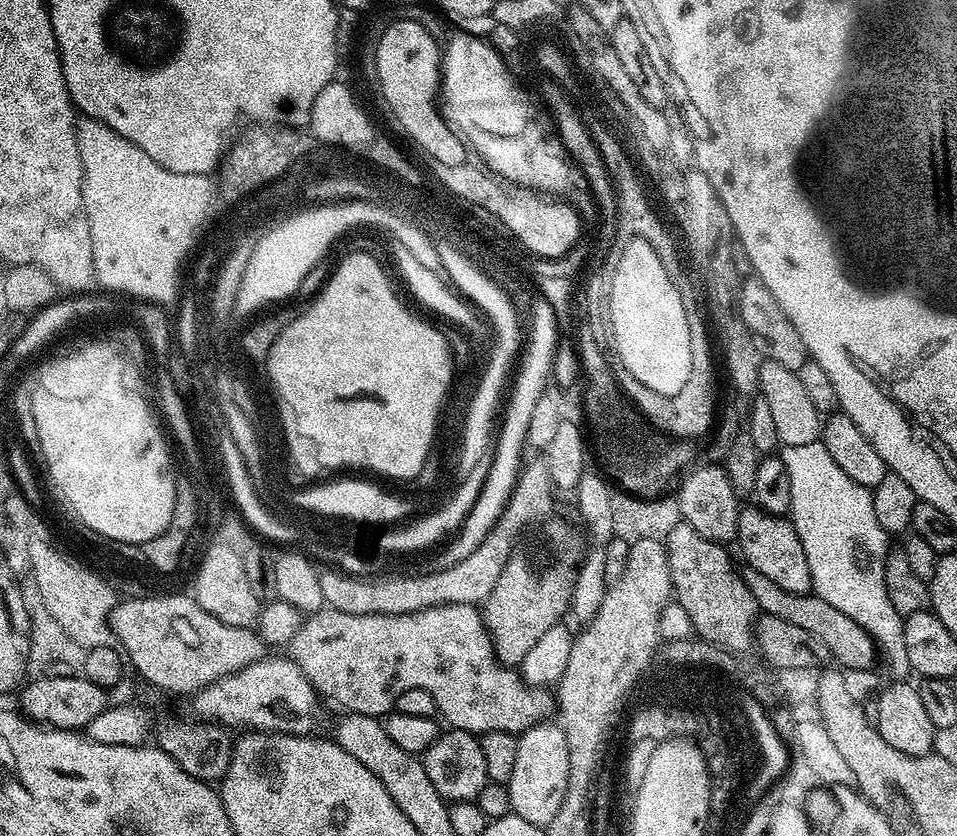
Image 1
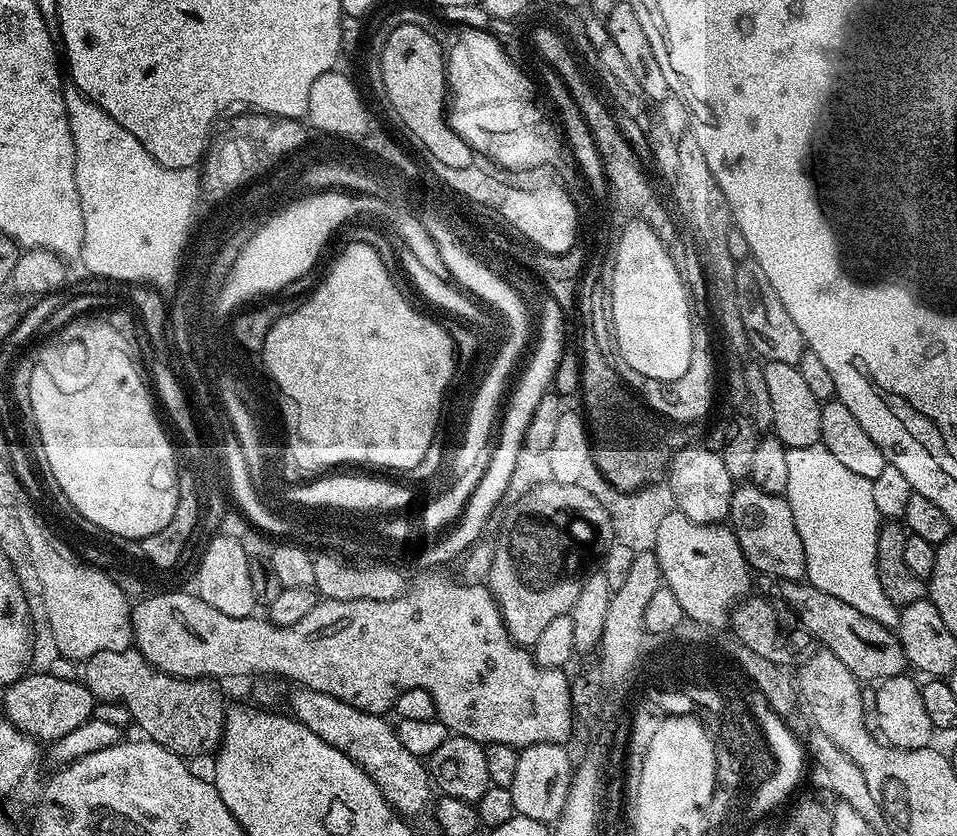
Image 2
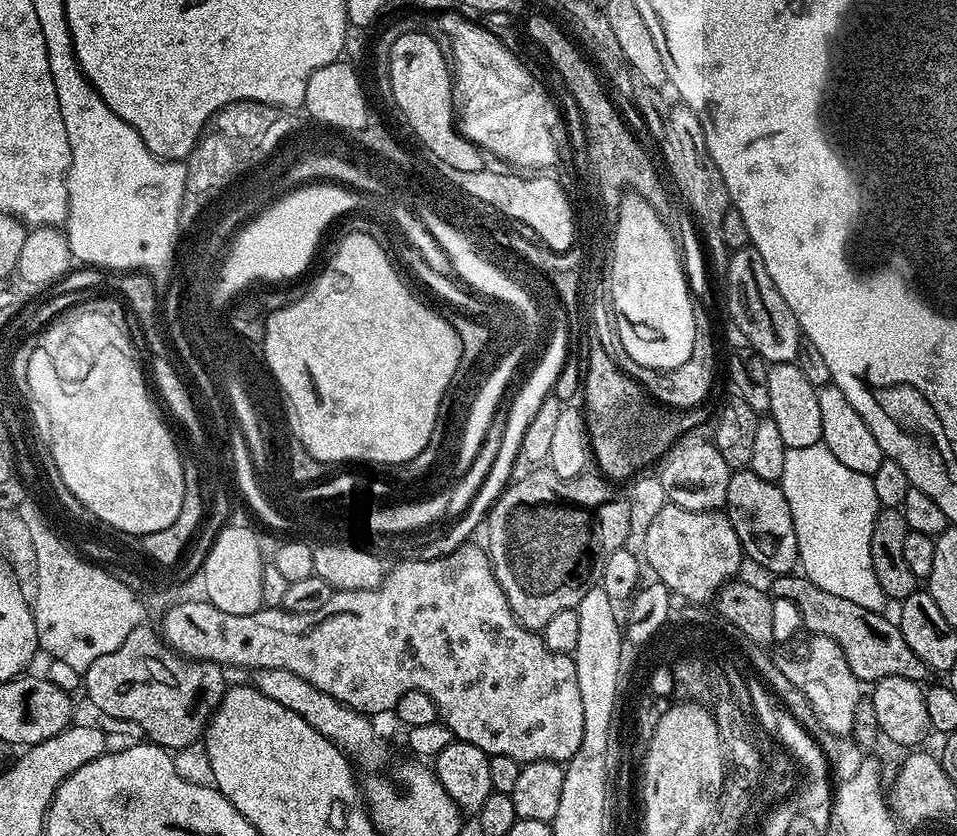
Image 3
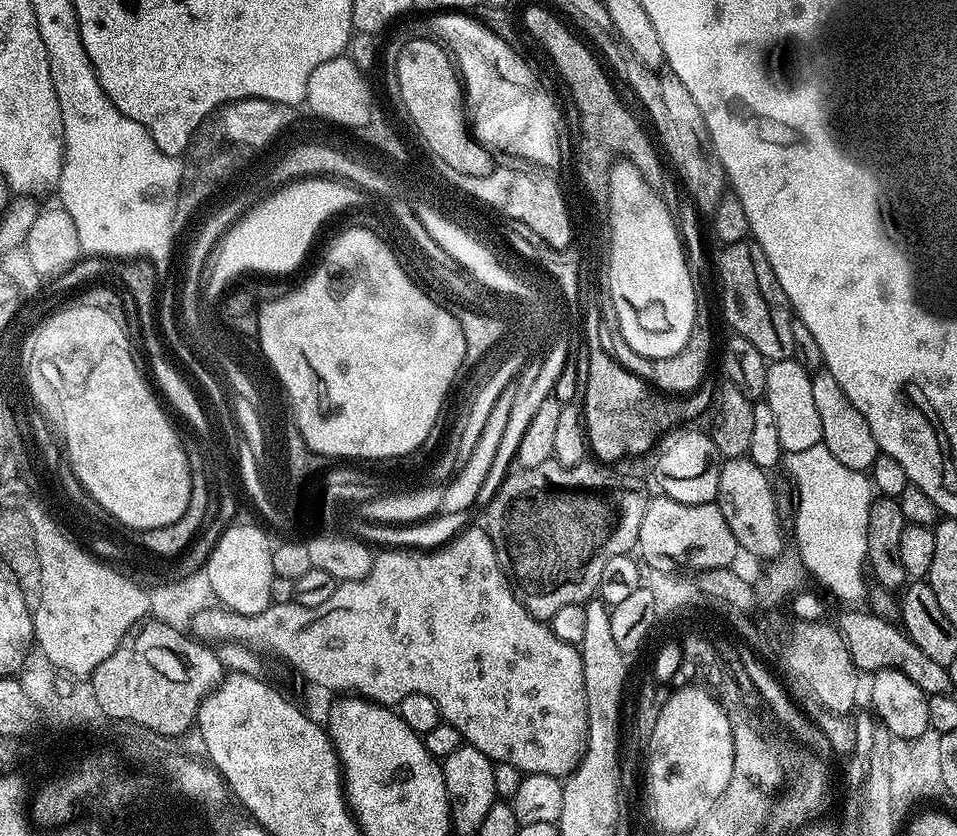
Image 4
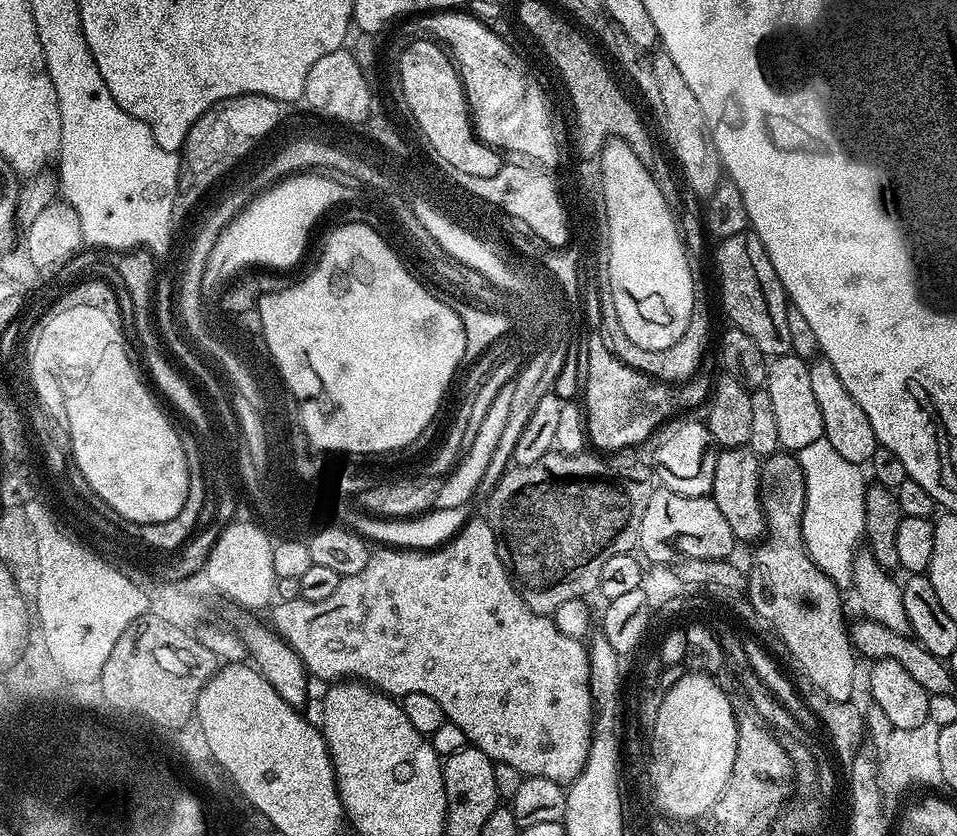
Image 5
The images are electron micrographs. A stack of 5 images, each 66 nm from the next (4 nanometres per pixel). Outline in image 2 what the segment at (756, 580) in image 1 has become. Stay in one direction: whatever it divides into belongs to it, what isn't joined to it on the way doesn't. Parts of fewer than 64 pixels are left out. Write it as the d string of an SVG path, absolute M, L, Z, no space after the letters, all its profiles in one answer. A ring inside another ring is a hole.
M760 576L758 584L765 588L763 591L773 601L792 608L801 626L820 643L817 645L825 652L838 654L846 670L850 670L850 674L854 674L857 680L879 682L905 675L909 671L908 659L895 631L882 626L880 622L874 622L874 618L866 618L866 614L858 614L854 606L846 606L846 602L834 598L834 594L826 594L826 590L818 590L807 582L773 580L771 576Z

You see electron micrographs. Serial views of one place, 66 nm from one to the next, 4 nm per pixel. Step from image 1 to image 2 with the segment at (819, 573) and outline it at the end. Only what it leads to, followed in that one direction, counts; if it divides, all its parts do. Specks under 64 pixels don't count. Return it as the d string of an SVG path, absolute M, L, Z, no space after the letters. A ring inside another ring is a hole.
M821 443L789 448L786 463L790 470L786 499L794 514L794 526L798 526L798 538L802 538L802 550L806 550L807 583L834 594L846 606L854 606L858 614L895 629L900 609L886 598L878 578L876 559L882 518L878 506L874 506L872 481L846 470Z

